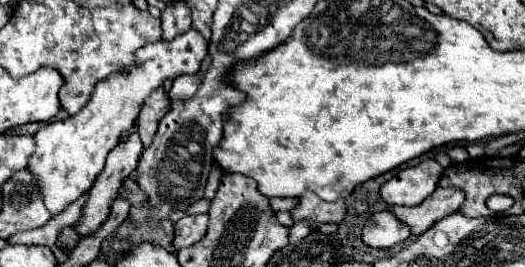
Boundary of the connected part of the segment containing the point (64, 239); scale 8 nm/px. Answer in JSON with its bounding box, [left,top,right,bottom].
[57,226,79,250]

